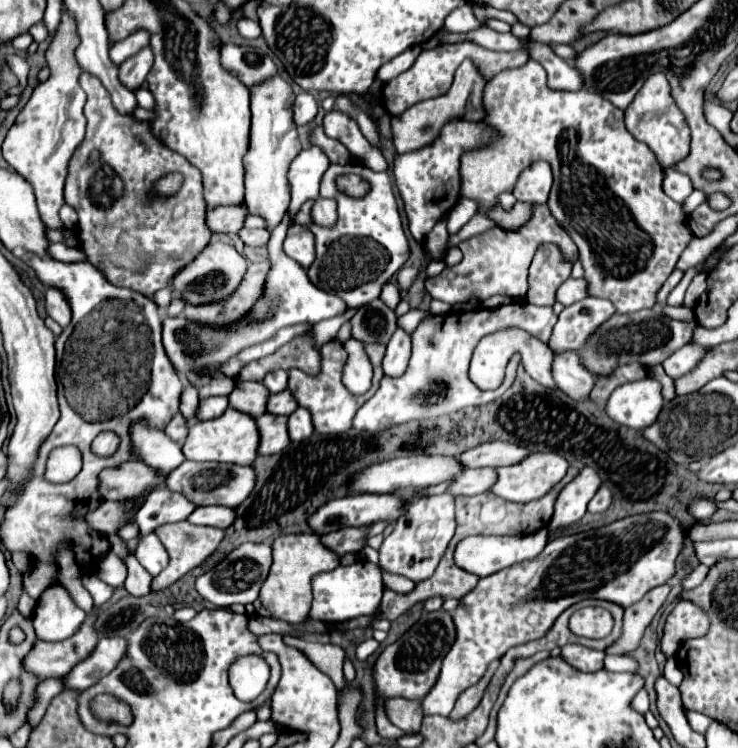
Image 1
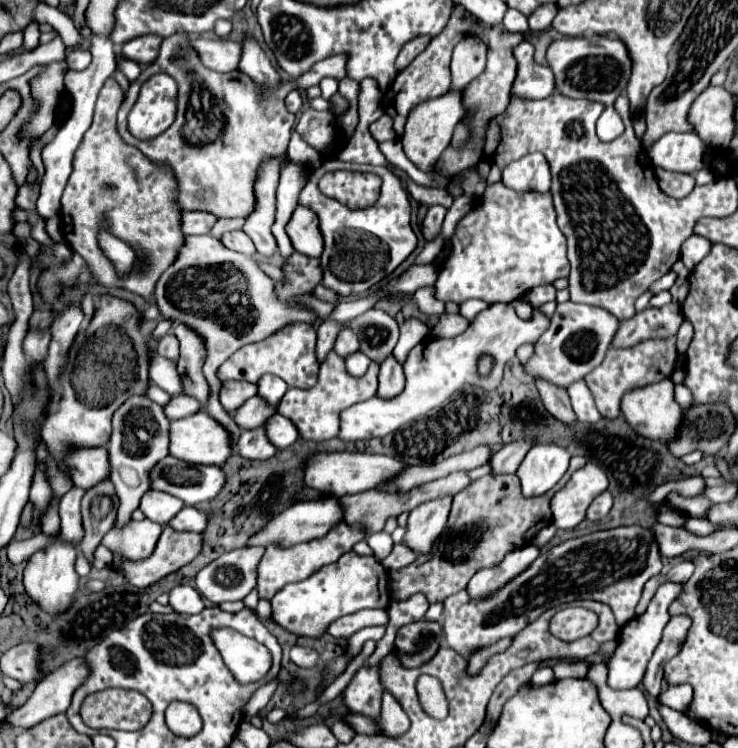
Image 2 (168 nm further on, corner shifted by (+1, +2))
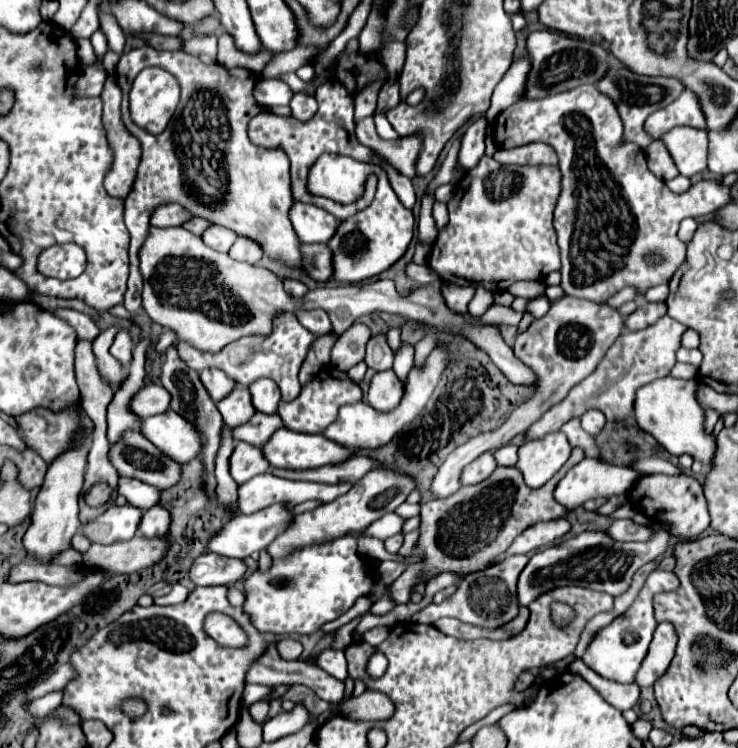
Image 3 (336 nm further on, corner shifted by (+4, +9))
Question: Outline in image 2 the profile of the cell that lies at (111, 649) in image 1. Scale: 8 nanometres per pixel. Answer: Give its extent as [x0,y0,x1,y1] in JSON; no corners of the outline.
[9,657,89,729]

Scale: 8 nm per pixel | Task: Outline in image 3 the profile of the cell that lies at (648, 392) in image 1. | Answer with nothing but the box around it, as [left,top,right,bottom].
[634,376,716,466]

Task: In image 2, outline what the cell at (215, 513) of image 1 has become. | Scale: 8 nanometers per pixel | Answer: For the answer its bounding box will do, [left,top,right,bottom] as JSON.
[169,507,209,533]

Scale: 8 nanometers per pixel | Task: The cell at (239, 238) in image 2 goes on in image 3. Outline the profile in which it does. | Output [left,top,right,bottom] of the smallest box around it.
[202,226,238,252]

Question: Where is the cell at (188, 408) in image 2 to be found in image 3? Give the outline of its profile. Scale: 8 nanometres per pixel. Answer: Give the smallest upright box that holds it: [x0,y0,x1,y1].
[130,382,170,418]

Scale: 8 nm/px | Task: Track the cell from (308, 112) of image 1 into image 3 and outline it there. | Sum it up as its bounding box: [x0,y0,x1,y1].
[254,78,292,106]

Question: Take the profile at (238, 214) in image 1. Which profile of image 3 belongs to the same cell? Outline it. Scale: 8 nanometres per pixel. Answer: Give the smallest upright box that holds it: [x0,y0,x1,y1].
[150,204,190,228]

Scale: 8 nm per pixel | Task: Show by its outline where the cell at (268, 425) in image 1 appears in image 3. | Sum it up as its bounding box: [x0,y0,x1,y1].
[230,442,270,484]

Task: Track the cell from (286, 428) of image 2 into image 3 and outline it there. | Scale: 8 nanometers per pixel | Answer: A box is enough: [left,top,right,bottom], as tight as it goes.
[232,412,282,446]

